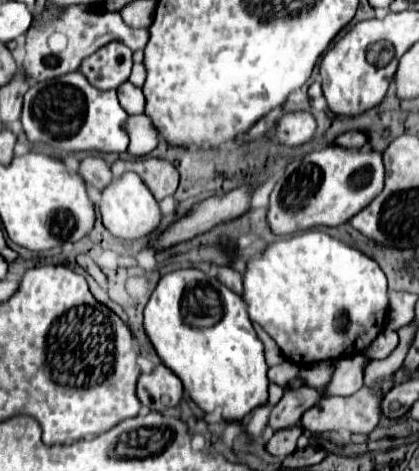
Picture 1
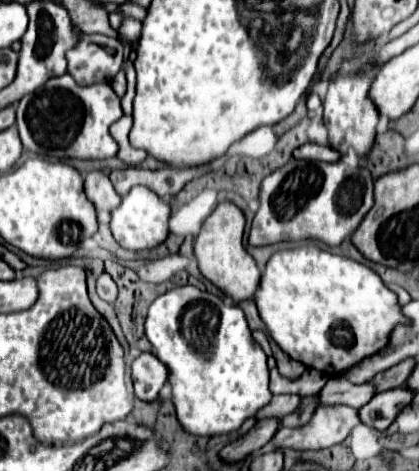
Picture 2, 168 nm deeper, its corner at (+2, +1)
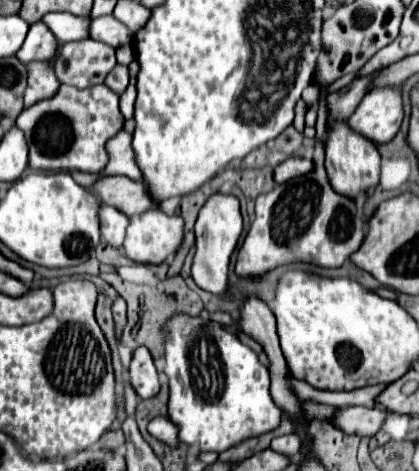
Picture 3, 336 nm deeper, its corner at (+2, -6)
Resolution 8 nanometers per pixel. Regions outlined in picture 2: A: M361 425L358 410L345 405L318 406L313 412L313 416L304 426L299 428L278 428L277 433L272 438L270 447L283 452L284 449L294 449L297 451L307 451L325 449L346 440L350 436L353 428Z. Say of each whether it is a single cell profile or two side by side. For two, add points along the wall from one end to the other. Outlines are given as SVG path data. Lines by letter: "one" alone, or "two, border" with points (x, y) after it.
A: one

